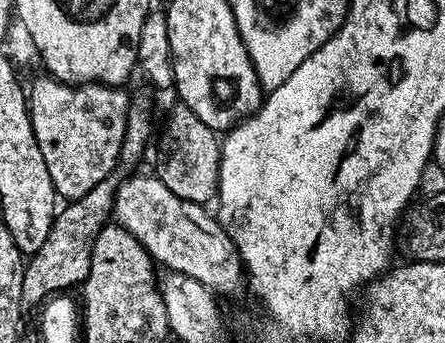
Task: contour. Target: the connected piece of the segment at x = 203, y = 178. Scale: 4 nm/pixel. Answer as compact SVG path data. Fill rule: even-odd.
M182 103L176 106L165 125L166 136L161 145L165 159L157 169L157 175L177 197L205 205L216 198L218 177L221 175L221 141L193 110Z

